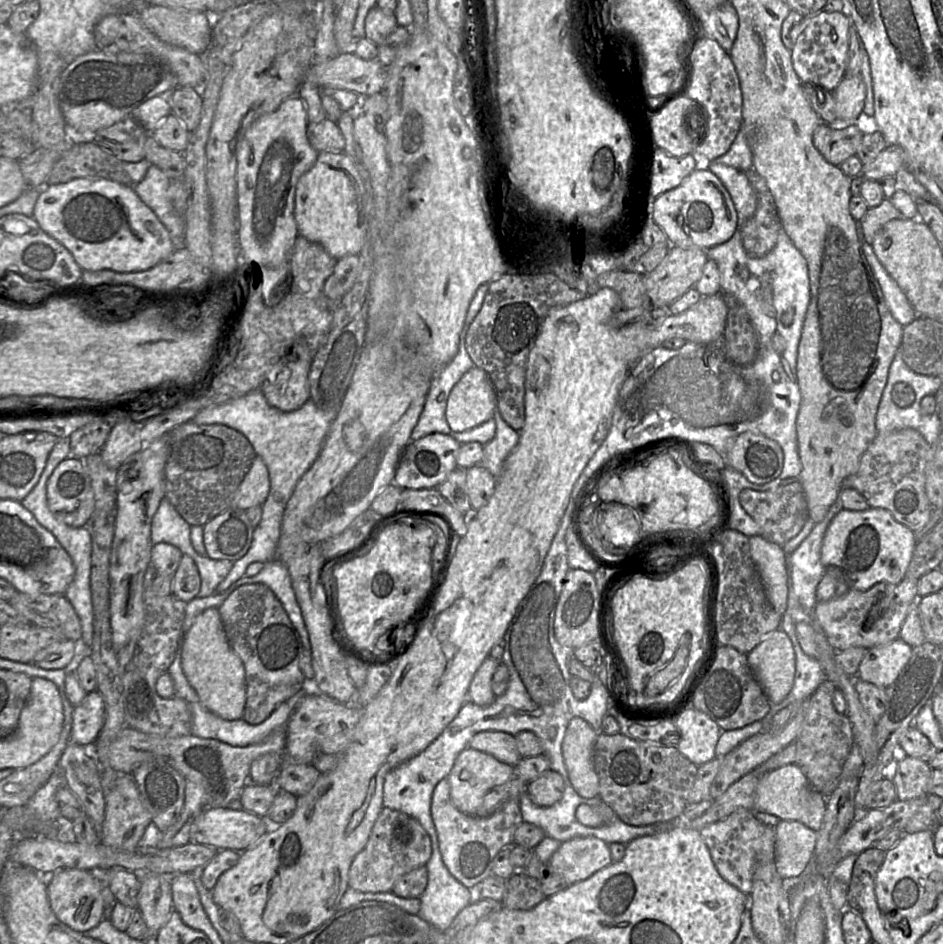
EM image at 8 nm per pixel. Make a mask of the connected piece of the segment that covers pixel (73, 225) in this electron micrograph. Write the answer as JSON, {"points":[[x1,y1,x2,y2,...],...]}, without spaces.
{"points":[[77,178,44,186,32,217,45,233,68,249,82,271,145,271,174,251,166,227,135,193,134,186,104,178]]}

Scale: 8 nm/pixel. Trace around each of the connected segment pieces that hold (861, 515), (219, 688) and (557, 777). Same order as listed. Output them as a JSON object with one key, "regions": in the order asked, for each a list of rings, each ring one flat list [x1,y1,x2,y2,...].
{"regions":[[[869,507,863,511,842,509,830,522,821,547,821,563,825,573,843,580,849,589,865,591,876,583,898,584,906,574,916,547,914,532,896,521,884,508]],[[217,608,200,613,181,640,181,667,183,673,209,711,225,720,242,718,246,702,244,664,232,650]],[[547,770,526,785,526,793,531,801,540,807,549,807,557,803,564,791,562,776,554,771]]]}

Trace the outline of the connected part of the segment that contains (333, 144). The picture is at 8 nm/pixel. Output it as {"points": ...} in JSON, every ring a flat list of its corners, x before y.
{"points":[[329,118,317,123,308,123,307,137,318,152,343,152,346,146,337,122]]}

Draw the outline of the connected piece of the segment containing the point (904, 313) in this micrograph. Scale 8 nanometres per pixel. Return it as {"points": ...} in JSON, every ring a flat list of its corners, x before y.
{"points":[[862,243,862,251,882,290,885,303,891,315,902,326,910,324,918,315,905,294,880,263,874,253,872,245,869,243,867,243,867,245]]}

